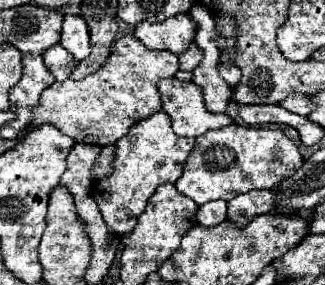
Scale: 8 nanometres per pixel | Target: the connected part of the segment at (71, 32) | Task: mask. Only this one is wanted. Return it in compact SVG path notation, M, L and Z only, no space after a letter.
M66 16L62 24L60 44L74 54L76 60L84 60L90 56L90 32L88 24L82 16Z

